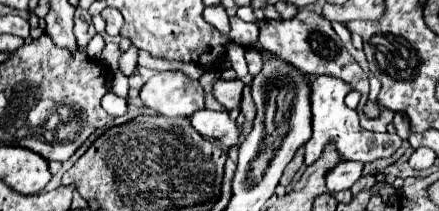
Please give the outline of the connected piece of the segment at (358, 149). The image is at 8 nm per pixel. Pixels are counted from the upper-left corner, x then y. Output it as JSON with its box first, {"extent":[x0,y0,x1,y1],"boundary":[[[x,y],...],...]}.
{"extent":[304,76,402,166],"boundary":[[[318,76],[318,78],[310,80],[310,86],[312,86],[312,104],[314,104],[314,138],[304,146],[306,148],[306,166],[316,162],[322,156],[324,146],[328,146],[328,144],[334,144],[342,158],[362,162],[362,164],[374,162],[378,158],[388,158],[402,146],[402,140],[396,133],[368,132],[360,126],[358,112],[350,110],[344,104],[344,96],[348,94],[344,80],[330,78],[330,76]]]}

